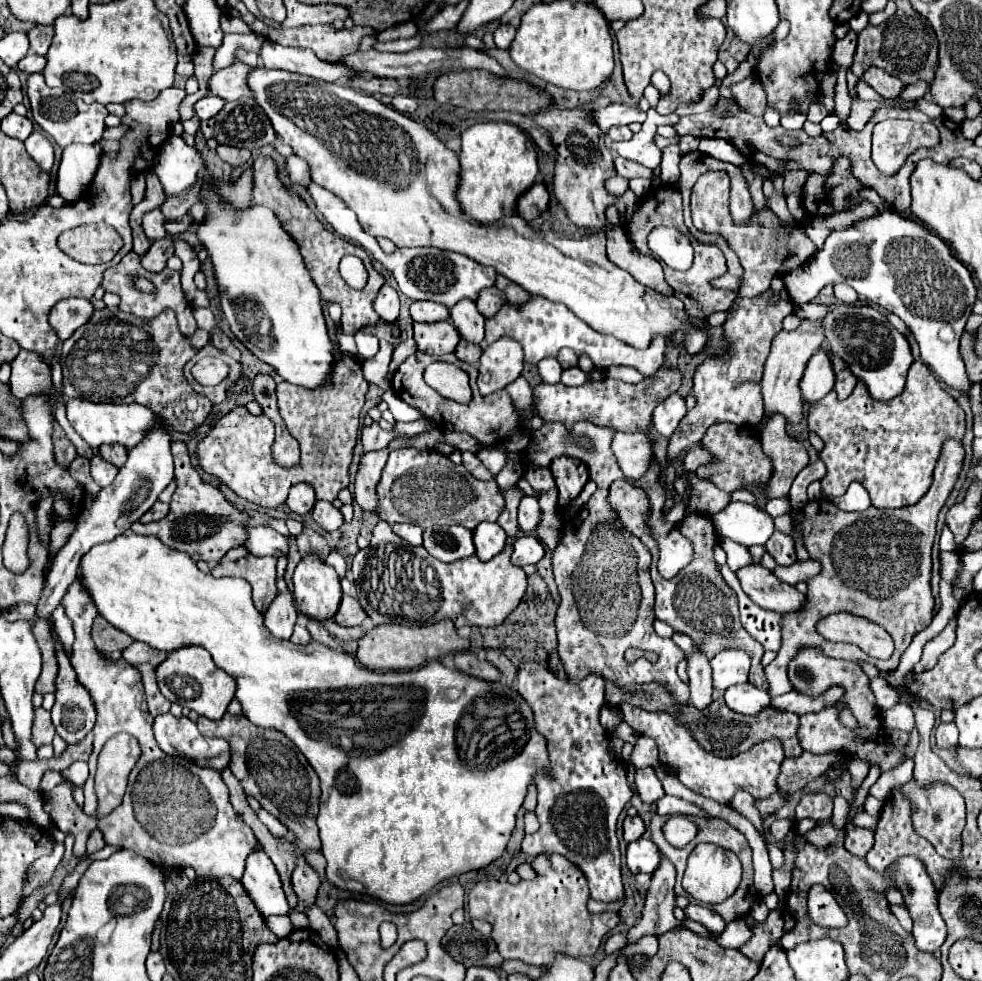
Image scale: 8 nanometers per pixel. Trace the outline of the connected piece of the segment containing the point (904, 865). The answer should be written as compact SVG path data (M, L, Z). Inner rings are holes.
M900 857L896 861L896 869L894 869L894 881L898 885L898 889L904 895L904 901L908 903L908 911L914 919L914 939L916 939L916 947L924 953L936 953L942 943L946 941L946 925L938 913L938 897L934 891L934 885L922 865L922 861L918 861L916 857Z

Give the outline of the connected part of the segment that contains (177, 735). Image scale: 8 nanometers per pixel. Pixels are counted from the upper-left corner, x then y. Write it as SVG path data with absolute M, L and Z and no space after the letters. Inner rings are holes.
M164 713L158 715L154 719L154 737L160 745L160 749L172 757L184 757L200 767L210 767L216 771L224 771L228 767L230 761L230 745L226 739L222 737L204 737L200 735L200 731L196 729L196 725L188 719L188 717L180 717L176 719L172 713Z

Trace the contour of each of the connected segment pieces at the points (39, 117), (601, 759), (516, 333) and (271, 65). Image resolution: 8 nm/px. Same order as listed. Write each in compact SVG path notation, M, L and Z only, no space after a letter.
M40 73L28 75L26 81L26 95L30 99L32 115L34 121L60 145L66 147L70 143L96 143L102 139L106 123L104 119L108 117L108 111L100 103L90 103L86 105L82 99L62 91L62 89L52 89L44 83L44 77Z
M532 661L518 667L516 689L534 713L536 731L548 741L550 759L550 775L536 773L536 817L540 829L524 837L522 851L532 857L540 853L564 855L584 871L592 899L604 903L626 901L620 877L616 821L630 801L632 791L626 783L624 765L608 755L608 733L598 723L600 707L606 703L604 679L590 675L574 685Z
M530 295L526 303L512 305L504 303L502 309L486 319L486 343L498 341L502 335L510 335L524 347L524 361L530 365L538 365L546 357L556 357L560 349L570 347L576 355L588 355L598 369L608 369L612 365L630 365L636 367L644 377L654 375L664 359L664 339L656 337L648 349L632 349L630 345L624 345L612 335L602 335L594 331L590 325L586 325L582 319L578 319L566 305L552 303L544 297Z
M264 41L260 47L260 59L266 69L280 69L288 73L302 73L308 77L316 77L322 81L336 83L342 77L352 79L358 75L354 69L350 69L346 63L328 63L320 61L312 49L292 49L278 45L274 41Z

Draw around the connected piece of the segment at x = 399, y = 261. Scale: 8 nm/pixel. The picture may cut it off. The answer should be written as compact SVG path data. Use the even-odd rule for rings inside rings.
M348 209L348 219L342 219L342 237L354 239L358 241L368 253L372 253L378 261L382 261L382 265L392 271L400 291L414 299L428 299L428 301L436 301L446 305L448 309L454 307L460 299L476 299L480 289L484 287L492 287L494 279L496 279L496 271L492 267L484 267L478 265L476 261L460 255L460 253L452 253L452 251L442 251L442 249L434 249L434 247L416 247L416 249L396 249L392 255L380 255L380 245L374 237L370 237L368 233L362 231L360 223L356 221L356 215Z

